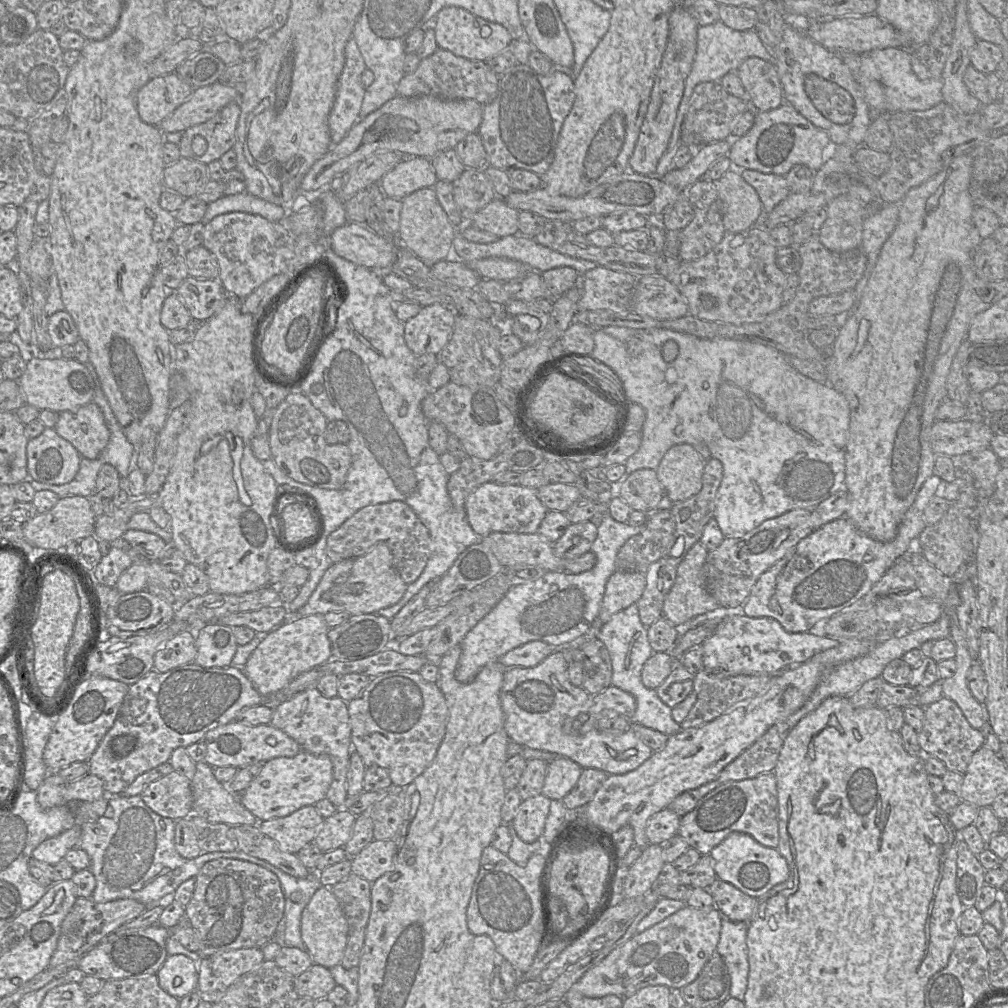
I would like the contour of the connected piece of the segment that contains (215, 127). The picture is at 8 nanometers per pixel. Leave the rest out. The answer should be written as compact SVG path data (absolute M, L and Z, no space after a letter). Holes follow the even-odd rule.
M232 101L223 107L216 115L209 120L189 127L182 132L180 143L178 144L181 157L190 158L204 164L209 164L230 150L236 142L236 130L238 125L241 108L238 101ZM195 136L202 136L207 141L207 150L201 156L196 156L192 150L192 140Z

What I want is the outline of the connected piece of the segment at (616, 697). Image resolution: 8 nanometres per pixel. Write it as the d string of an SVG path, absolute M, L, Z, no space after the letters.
M611 685L603 692L590 697L587 713L597 716L598 720L598 715L605 709L614 710L632 719L636 711L636 699L632 694Z

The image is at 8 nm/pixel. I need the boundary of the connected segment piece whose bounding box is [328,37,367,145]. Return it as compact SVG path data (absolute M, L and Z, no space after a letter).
M352 37L345 47L345 64L338 79L328 119L332 145L338 144L360 119L360 109L365 94L361 74L366 68L359 47Z

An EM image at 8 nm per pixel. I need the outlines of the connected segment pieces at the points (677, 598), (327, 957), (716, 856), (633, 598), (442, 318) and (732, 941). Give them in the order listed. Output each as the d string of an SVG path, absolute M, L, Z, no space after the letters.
M698 541L688 551L677 568L675 582L665 597L663 616L674 626L685 628L695 616L718 611L719 604L705 586L705 562L708 550Z
M321 886L301 916L301 937L314 964L328 969L341 963L348 941L349 926L342 906L330 887Z
M730 833L709 854L713 859L713 867L719 879L755 898L787 881L790 876L788 863L776 848L761 845L752 836L745 833Z
M616 570L608 579L605 587L597 622L578 642L571 644L580 646L585 642L597 639L600 627L610 618L636 604L646 587L645 574L642 572Z
M441 304L422 307L416 316L404 323L404 338L409 349L415 355L439 354L451 337L456 315L452 308Z
M722 916L720 939L716 948L728 970L729 995L742 1001L749 974L747 931L747 921L731 921Z

